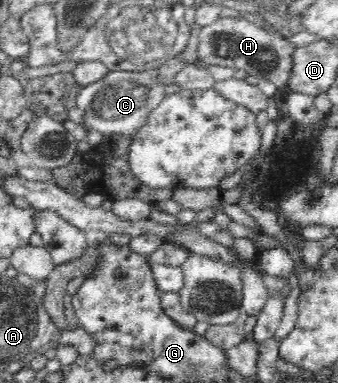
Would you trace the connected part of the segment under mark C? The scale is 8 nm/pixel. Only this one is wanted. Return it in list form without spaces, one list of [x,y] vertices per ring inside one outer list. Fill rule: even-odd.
[[[156,69],[147,72],[110,71],[103,80],[82,87],[76,106],[84,111],[83,126],[104,136],[133,138],[137,128],[145,124],[149,111],[167,95],[165,84],[156,81]]]

